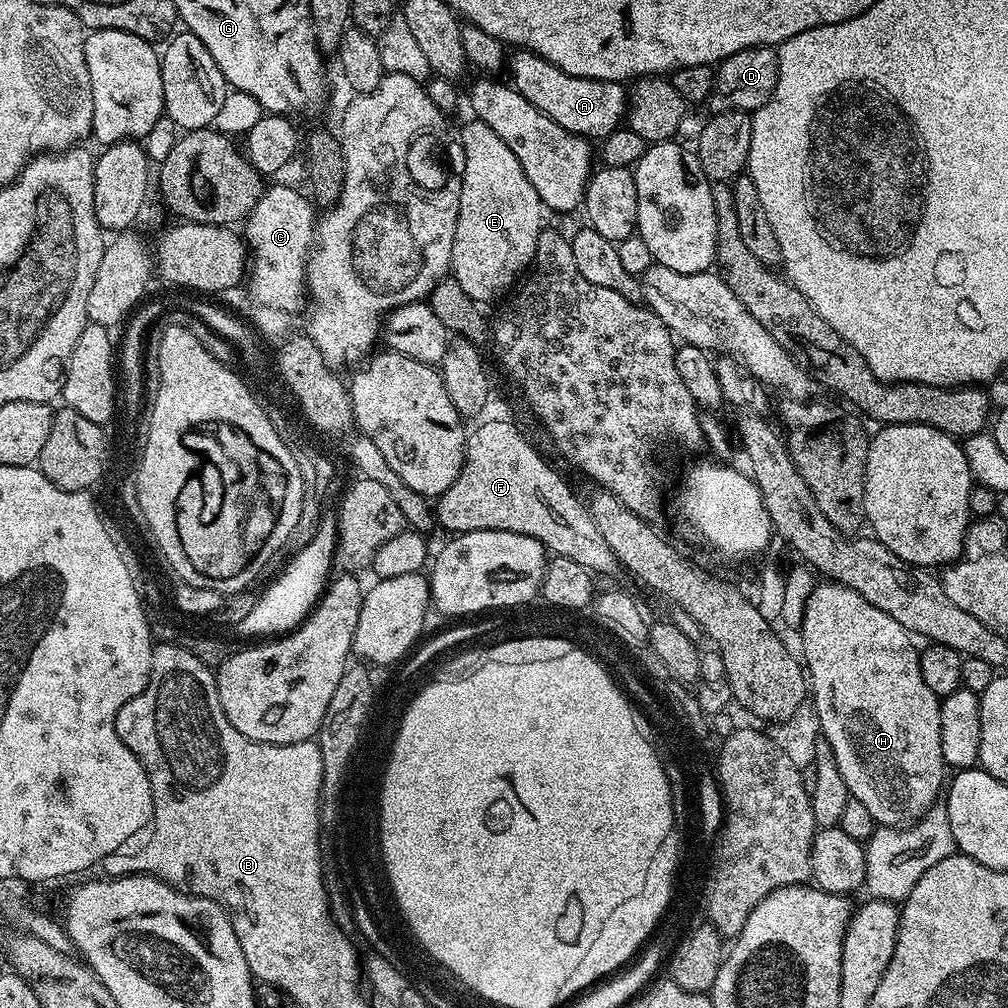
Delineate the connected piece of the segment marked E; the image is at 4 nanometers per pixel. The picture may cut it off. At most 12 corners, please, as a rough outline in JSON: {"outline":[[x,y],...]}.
{"outline":[[471,119],[451,275],[479,304],[530,267],[544,207]]}

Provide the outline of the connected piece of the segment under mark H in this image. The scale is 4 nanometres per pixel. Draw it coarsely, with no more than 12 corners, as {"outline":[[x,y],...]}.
{"outline":[[820,582],[798,629],[823,743],[880,826],[946,784],[913,637]]}

